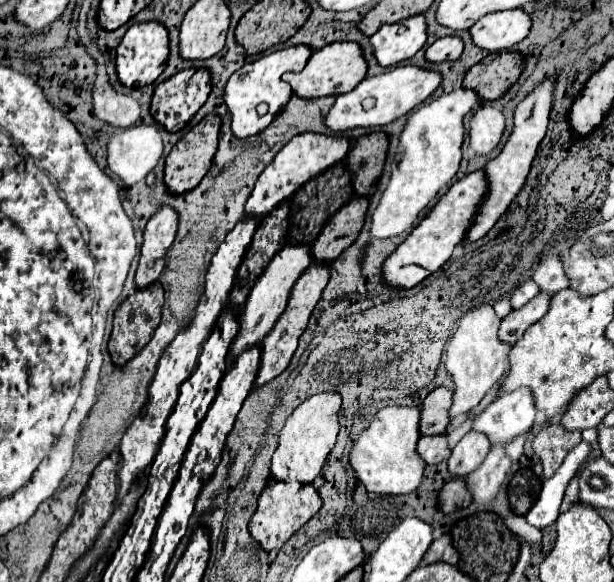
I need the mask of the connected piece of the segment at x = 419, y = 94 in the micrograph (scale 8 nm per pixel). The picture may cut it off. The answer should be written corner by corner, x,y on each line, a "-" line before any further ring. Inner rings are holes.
409,64
391,68
385,74
365,78
351,92
339,94
331,112
325,118
325,124
333,132
343,132
343,130
349,130
355,126
369,128
369,126
389,124
389,122
397,120
399,116
409,114
417,104
425,102
441,84
443,84
443,76
439,70
425,70
425,68
409,66

